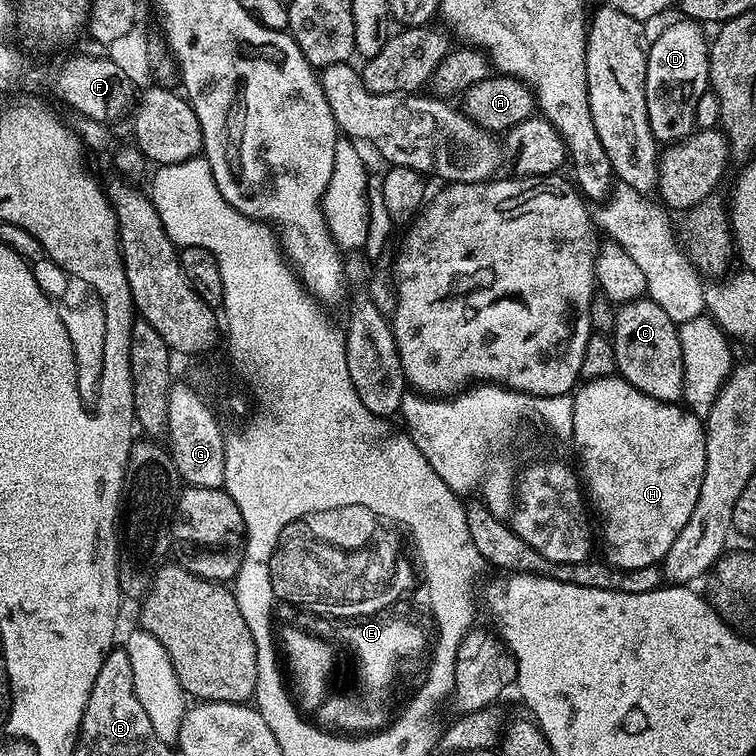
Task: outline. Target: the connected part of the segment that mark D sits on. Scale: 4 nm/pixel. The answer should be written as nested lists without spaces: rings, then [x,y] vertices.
[[[679,18],[661,30],[648,46],[646,66],[646,110],[650,130],[661,145],[669,146],[687,139],[696,128],[698,98],[709,91],[709,37],[695,20]]]

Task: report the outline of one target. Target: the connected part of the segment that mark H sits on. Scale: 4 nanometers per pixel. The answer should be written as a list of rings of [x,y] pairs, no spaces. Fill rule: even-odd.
[[[613,374],[611,376],[600,377],[597,380],[585,380],[575,389],[572,396],[572,405],[574,406],[574,426],[572,427],[572,438],[570,441],[570,447],[576,451],[576,464],[578,469],[579,481],[582,485],[583,495],[586,497],[587,503],[590,505],[591,511],[596,511],[596,516],[600,519],[600,532],[598,528],[598,536],[604,539],[604,555],[603,559],[614,569],[620,569],[622,571],[638,570],[639,567],[650,566],[651,564],[660,564],[663,561],[664,555],[670,550],[670,546],[674,546],[674,538],[678,538],[678,530],[682,530],[682,526],[686,526],[686,521],[690,518],[690,513],[694,511],[694,502],[698,502],[698,490],[702,490],[702,478],[706,474],[706,424],[701,417],[689,412],[687,407],[681,406],[679,403],[667,404],[662,402],[658,398],[650,398],[646,394],[642,394],[642,390],[638,390],[634,386],[630,386],[630,382],[626,382],[623,376],[619,374]]]

